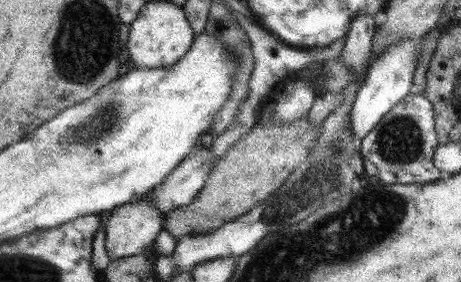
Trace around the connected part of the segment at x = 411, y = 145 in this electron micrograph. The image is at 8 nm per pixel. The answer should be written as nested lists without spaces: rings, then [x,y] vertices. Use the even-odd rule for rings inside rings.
[[[411,91],[359,143],[360,157],[373,163],[376,177],[383,184],[424,184],[439,180],[439,171],[433,163],[433,151],[439,139],[433,131],[433,105],[423,95]]]

